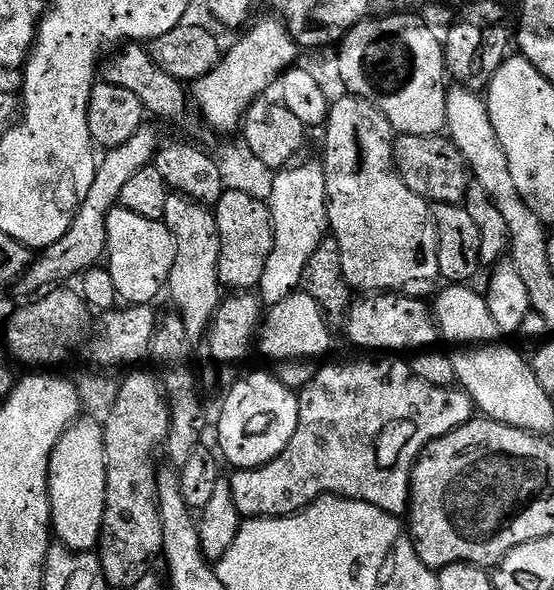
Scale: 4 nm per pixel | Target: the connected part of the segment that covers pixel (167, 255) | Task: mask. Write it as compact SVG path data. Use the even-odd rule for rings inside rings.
M117 206L107 219L106 263L111 284L128 305L151 304L159 291L167 288L167 279L175 261L175 236L162 219L142 216L124 206Z

